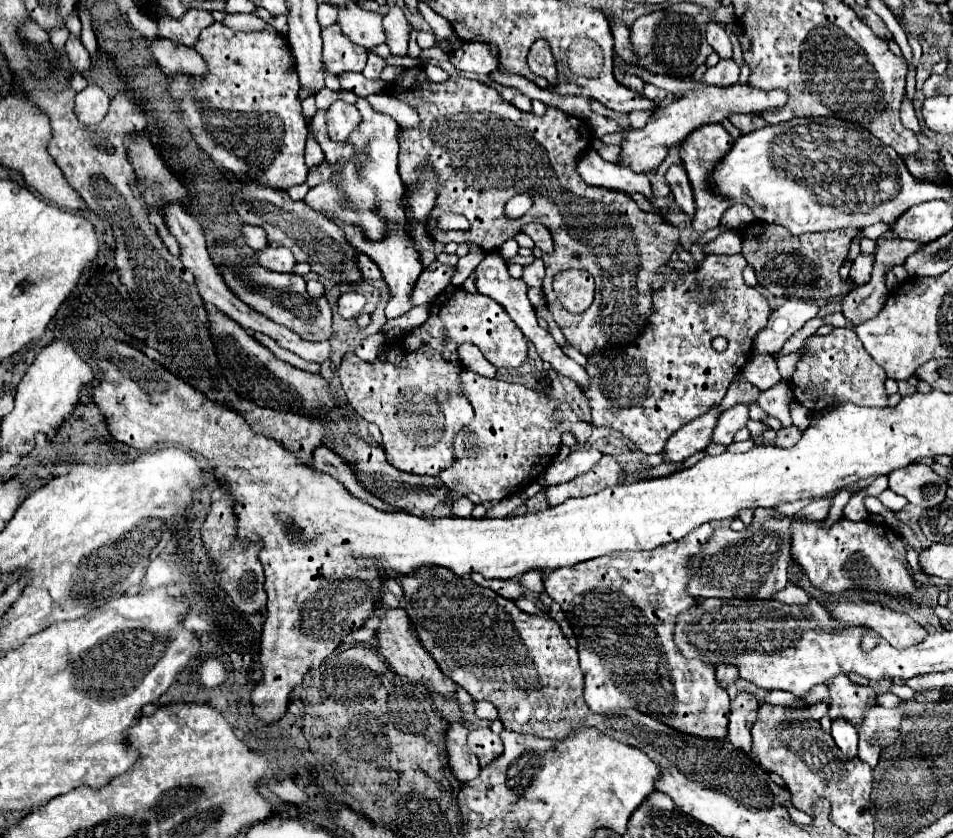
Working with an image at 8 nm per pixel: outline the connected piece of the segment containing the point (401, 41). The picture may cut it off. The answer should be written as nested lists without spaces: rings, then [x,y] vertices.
[[[390,5],[390,13],[382,19],[384,33],[388,33],[388,49],[392,55],[406,55],[408,39],[410,39],[410,25],[400,7]]]

